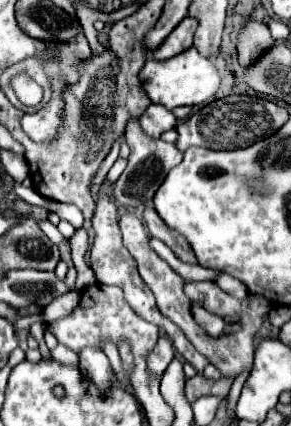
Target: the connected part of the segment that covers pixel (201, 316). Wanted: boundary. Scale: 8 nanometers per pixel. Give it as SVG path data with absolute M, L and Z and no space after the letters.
M193 303L191 311L193 311L193 317L195 317L197 325L201 325L211 337L221 337L225 333L227 323L219 315L209 313L201 303Z

